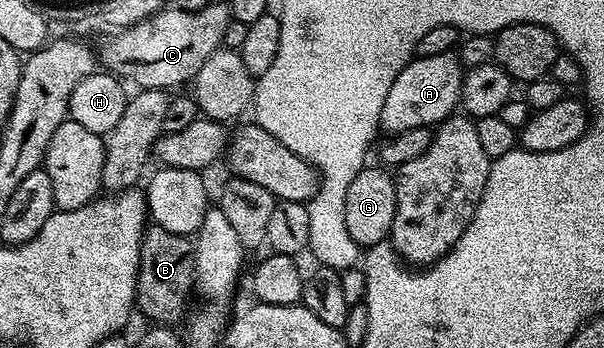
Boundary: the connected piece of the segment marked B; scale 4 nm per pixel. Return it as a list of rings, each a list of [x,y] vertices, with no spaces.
[[[155,224],[144,231],[140,249],[140,267],[136,277],[136,305],[151,321],[156,324],[176,324],[185,317],[194,294],[196,280],[196,256],[194,242],[189,235],[166,232],[166,228]]]

